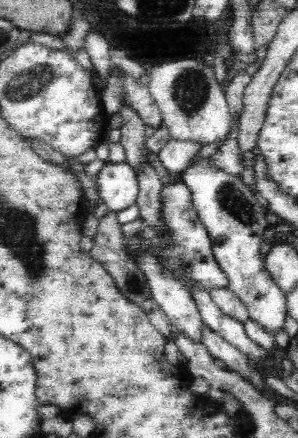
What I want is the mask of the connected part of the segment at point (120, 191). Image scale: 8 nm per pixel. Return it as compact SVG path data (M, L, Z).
M104 162L97 174L97 192L111 212L136 204L138 181L136 171L129 164Z

